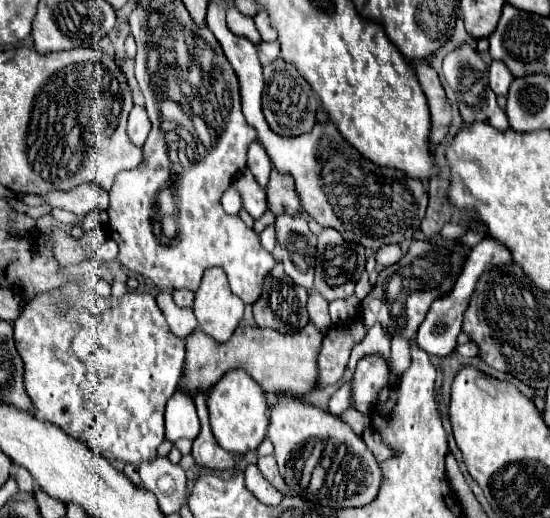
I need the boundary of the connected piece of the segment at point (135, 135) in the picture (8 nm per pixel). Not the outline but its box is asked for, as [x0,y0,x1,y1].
[128,106,150,146]

